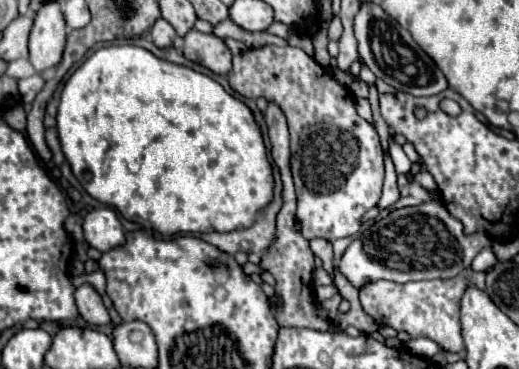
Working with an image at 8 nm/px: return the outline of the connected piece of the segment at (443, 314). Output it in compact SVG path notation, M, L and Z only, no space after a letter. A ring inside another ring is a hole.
M464 275L404 285L392 281L376 281L360 289L360 303L378 325L388 325L396 331L406 331L410 337L432 339L440 345L440 349L448 353L460 353L464 351L464 341L460 335L460 299L468 285L470 281Z

